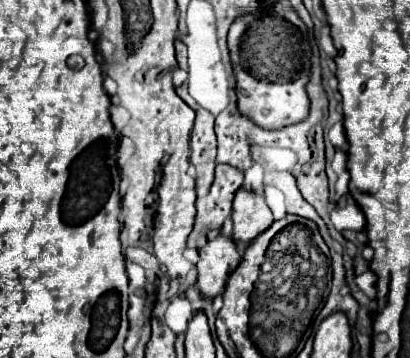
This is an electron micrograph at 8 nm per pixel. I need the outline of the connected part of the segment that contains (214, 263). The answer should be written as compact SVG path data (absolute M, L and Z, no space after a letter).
M216 235L216 239L208 239L208 243L200 249L198 259L198 289L206 297L214 297L224 291L228 275L240 263L240 251L232 235Z

